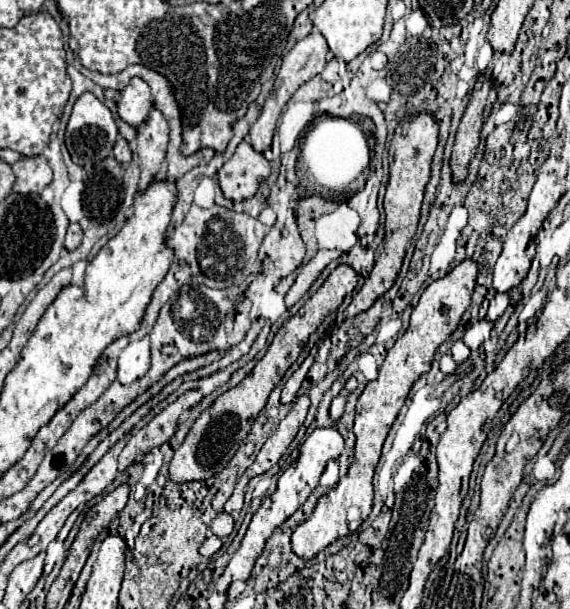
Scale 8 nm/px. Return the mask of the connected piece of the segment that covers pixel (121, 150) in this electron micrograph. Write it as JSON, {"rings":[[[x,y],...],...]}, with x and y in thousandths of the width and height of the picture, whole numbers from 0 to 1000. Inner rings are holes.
{"rings":[[[209,228],[209,232],[202,235],[202,245],[198,245],[198,251],[202,251],[202,261],[205,261],[209,268],[216,268],[216,271],[223,271],[223,268],[230,264],[230,255],[233,255],[219,228]]]}

